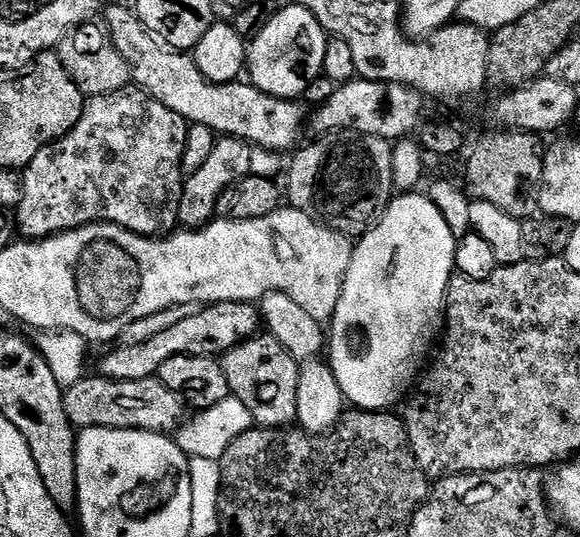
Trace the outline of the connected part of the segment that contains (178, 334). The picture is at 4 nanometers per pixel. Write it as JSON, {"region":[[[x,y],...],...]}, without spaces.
{"region":[[[218,301],[216,305],[204,307],[201,315],[192,315],[189,319],[181,319],[181,323],[173,323],[173,327],[165,327],[161,335],[153,335],[153,339],[145,339],[145,343],[124,344],[123,349],[105,354],[98,372],[110,381],[149,379],[158,374],[168,359],[177,355],[218,358],[242,341],[256,336],[260,332],[259,325],[261,329],[261,313],[252,302]]]}

